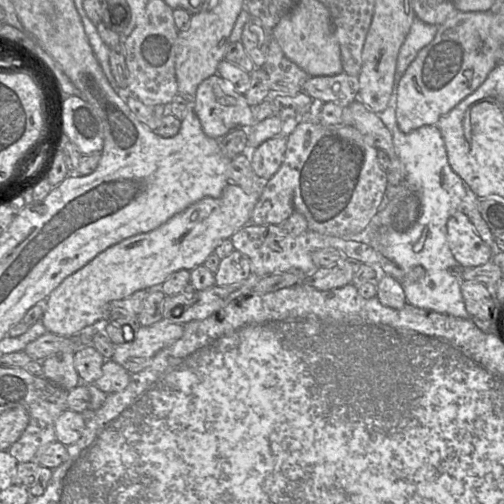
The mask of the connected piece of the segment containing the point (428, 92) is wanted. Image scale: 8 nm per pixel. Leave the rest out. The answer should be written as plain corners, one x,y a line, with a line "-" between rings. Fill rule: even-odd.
455,11
444,23
438,26
437,33
434,39
422,48
415,59
406,69
405,73
401,77
395,93
397,96
397,106
396,106
396,120
399,129
404,133
409,133
415,129
418,129
425,125
437,125
439,119
446,115
452,108
454,108
458,103
460,103
464,98
473,93
487,78
488,74
496,67
496,52
501,45
498,39
494,37
493,31
493,17
494,11
486,12
461,12

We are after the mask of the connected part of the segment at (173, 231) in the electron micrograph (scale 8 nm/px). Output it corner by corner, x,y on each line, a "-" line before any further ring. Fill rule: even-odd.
257,176
255,190
246,193
229,183
221,197
206,197
172,217
158,228
137,234
107,248
83,268
65,278
46,299
41,321
47,332
71,337
104,324
109,305
134,292
160,287
174,272
203,265
223,240
230,239
250,223
253,209
268,180

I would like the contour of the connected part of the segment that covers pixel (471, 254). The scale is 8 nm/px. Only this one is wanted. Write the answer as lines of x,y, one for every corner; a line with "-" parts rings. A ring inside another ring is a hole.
464,211
453,214
447,221
449,248
462,268
483,265
492,259
491,248
482,240

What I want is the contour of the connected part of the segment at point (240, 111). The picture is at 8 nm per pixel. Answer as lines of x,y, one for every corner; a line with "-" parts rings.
217,73
209,76
198,85
194,100
195,112
202,129
211,138
220,139
232,129
238,127
251,128
257,123
246,97
238,93
231,82

